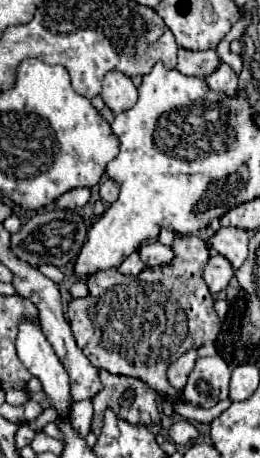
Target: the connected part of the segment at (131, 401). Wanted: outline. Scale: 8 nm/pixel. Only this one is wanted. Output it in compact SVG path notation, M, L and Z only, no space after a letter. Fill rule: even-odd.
M101 370L103 390L93 398L95 414L101 416L103 410L109 406L117 412L119 418L131 424L157 424L159 410L157 410L157 392L151 390L137 378L129 376L113 376Z

